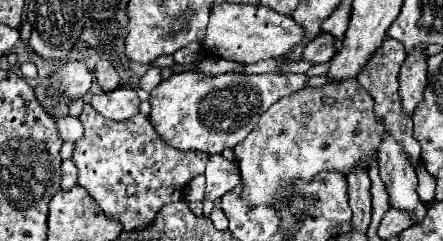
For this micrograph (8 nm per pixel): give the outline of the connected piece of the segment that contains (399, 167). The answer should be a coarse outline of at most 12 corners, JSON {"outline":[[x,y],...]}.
{"outline":[[385,133],[377,157],[391,207],[413,213],[419,201],[417,175],[399,141]]}

